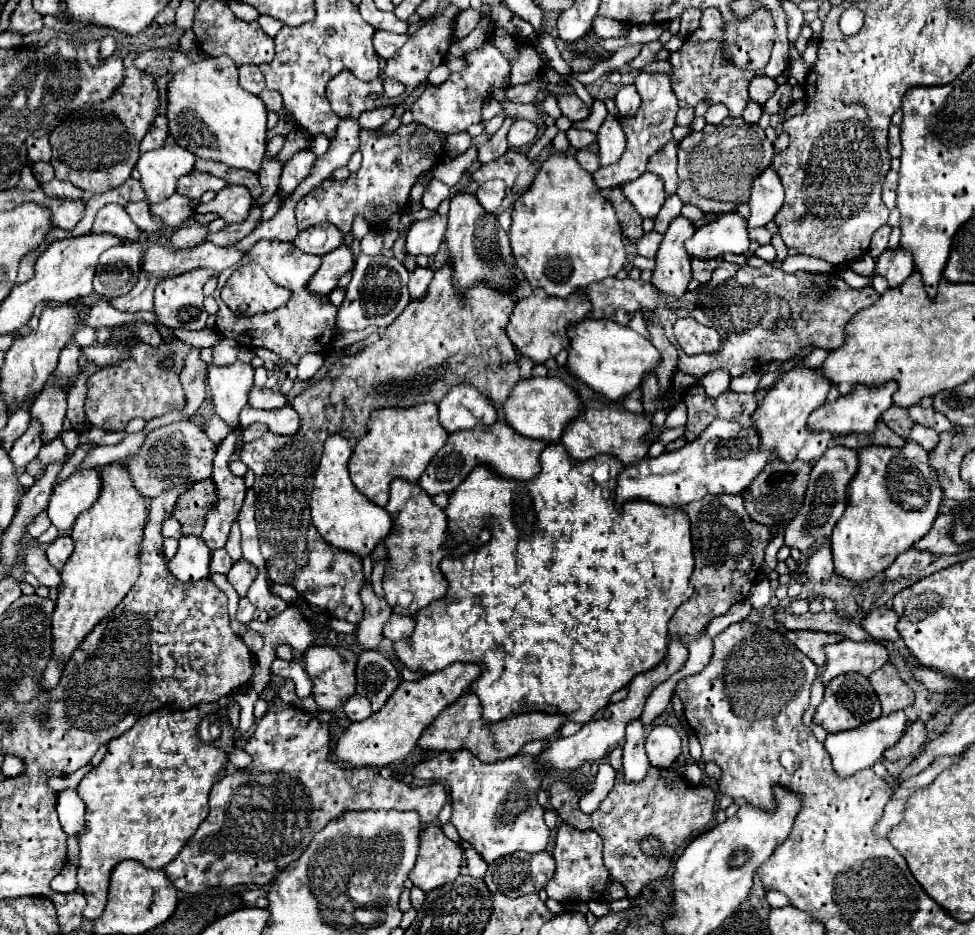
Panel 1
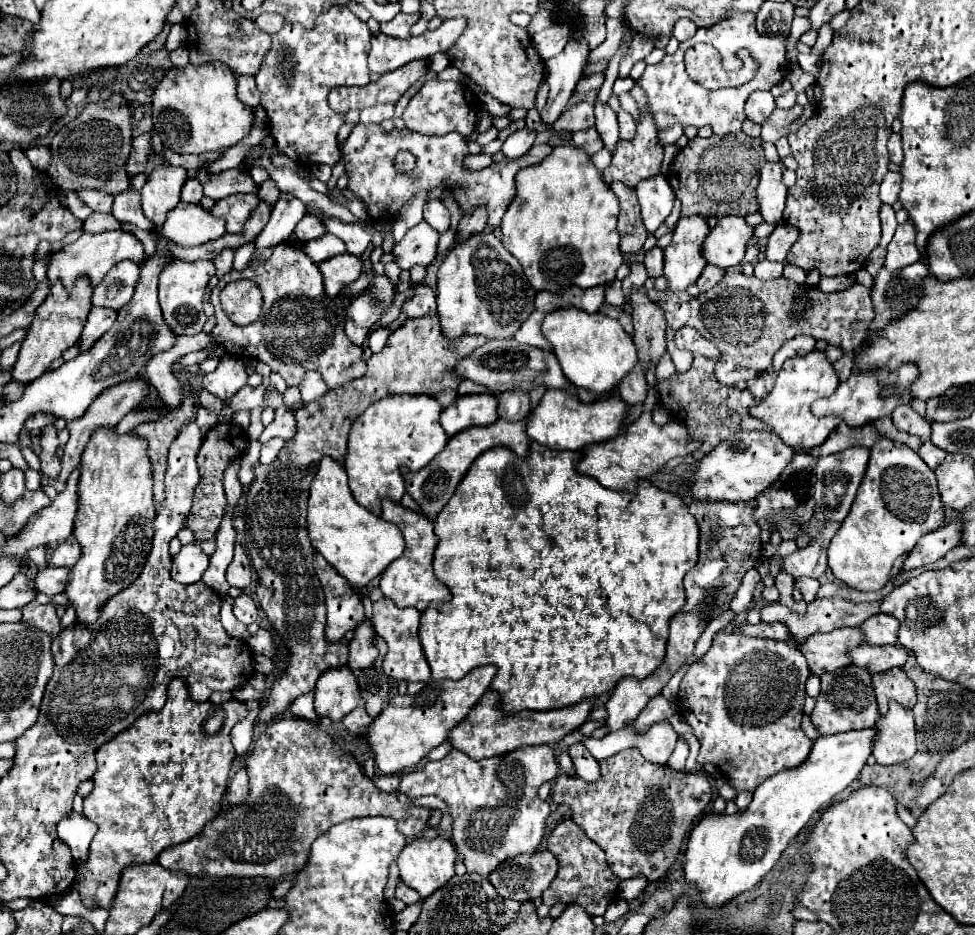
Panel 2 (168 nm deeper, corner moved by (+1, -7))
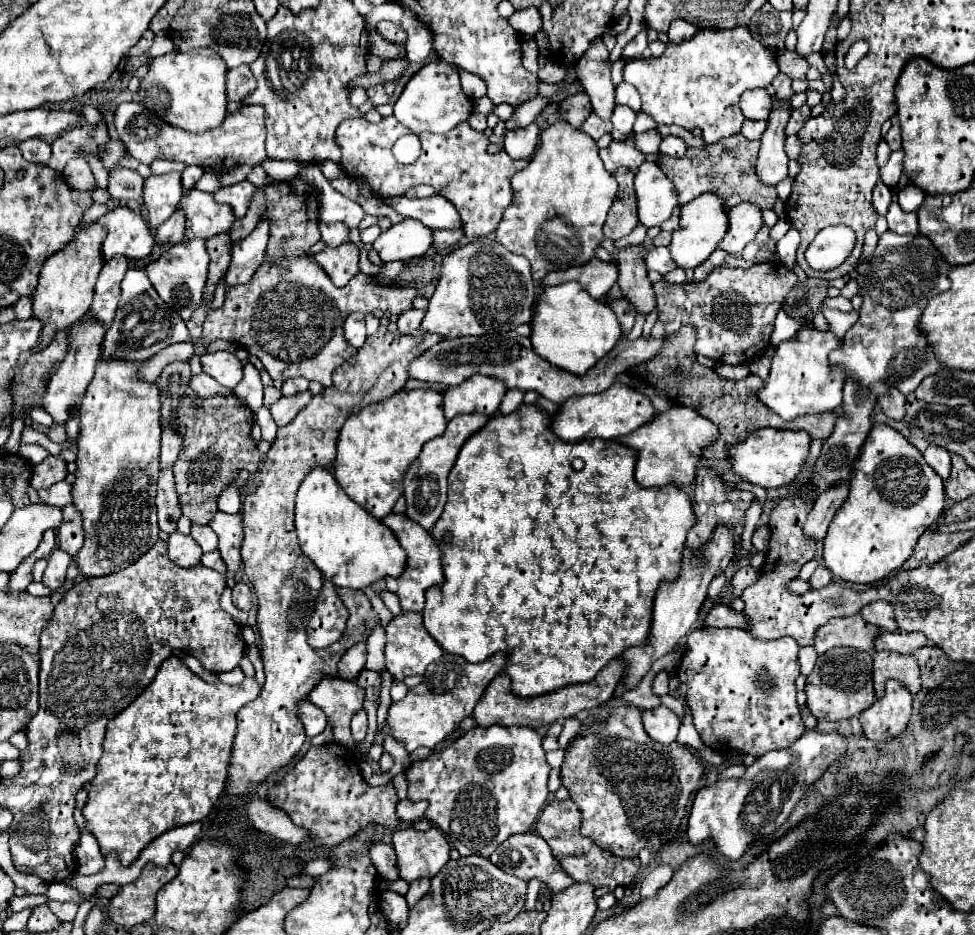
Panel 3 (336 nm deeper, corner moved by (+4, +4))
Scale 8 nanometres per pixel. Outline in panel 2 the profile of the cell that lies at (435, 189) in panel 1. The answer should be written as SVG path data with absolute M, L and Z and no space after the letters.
M429 199L423 207L423 217L437 231L445 231L449 227L449 221L451 221L449 211L445 209L441 199Z

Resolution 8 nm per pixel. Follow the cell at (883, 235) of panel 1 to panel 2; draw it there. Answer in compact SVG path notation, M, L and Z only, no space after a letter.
M887 205L881 207L881 227L883 227L883 233L881 233L879 247L887 247L891 243L891 237L895 235L895 229L897 229L895 211L891 207L887 207Z

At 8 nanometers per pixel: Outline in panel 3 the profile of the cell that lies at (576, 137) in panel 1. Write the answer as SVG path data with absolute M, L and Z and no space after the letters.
M590 114L588 120L582 124L580 130L582 130L584 134L588 134L590 138L598 140L600 136L612 132L612 122L610 122L610 120L602 120L602 118L598 118L596 114Z

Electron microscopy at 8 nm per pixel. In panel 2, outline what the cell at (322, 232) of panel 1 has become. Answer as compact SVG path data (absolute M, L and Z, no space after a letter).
M323 235L319 239L313 239L313 241L307 241L303 245L303 251L315 261L315 263L321 263L321 261L327 261L335 255L341 255L345 253L345 243L335 237L335 235Z

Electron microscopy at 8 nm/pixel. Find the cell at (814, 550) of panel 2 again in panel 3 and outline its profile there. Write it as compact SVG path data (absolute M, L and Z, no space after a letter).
M840 482L840 486L830 486L826 492L822 492L814 502L812 512L808 514L808 520L804 524L804 534L822 540L826 536L828 524L832 522L834 514L838 512L846 496L848 496L848 482Z

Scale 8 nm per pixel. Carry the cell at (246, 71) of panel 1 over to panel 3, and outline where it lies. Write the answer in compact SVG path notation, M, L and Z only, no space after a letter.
M238 66L228 70L228 82L226 82L226 96L232 102L242 102L252 90L256 88L256 78L250 70L250 66Z

